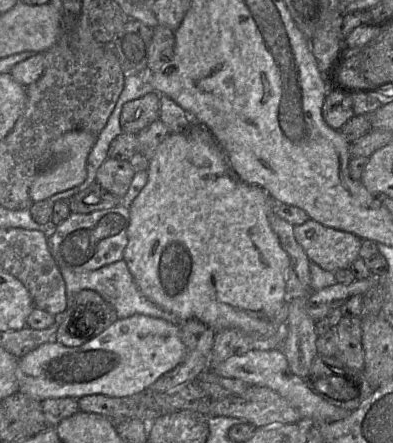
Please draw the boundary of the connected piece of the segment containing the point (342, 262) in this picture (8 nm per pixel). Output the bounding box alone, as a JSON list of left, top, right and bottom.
[293,218,362,271]

